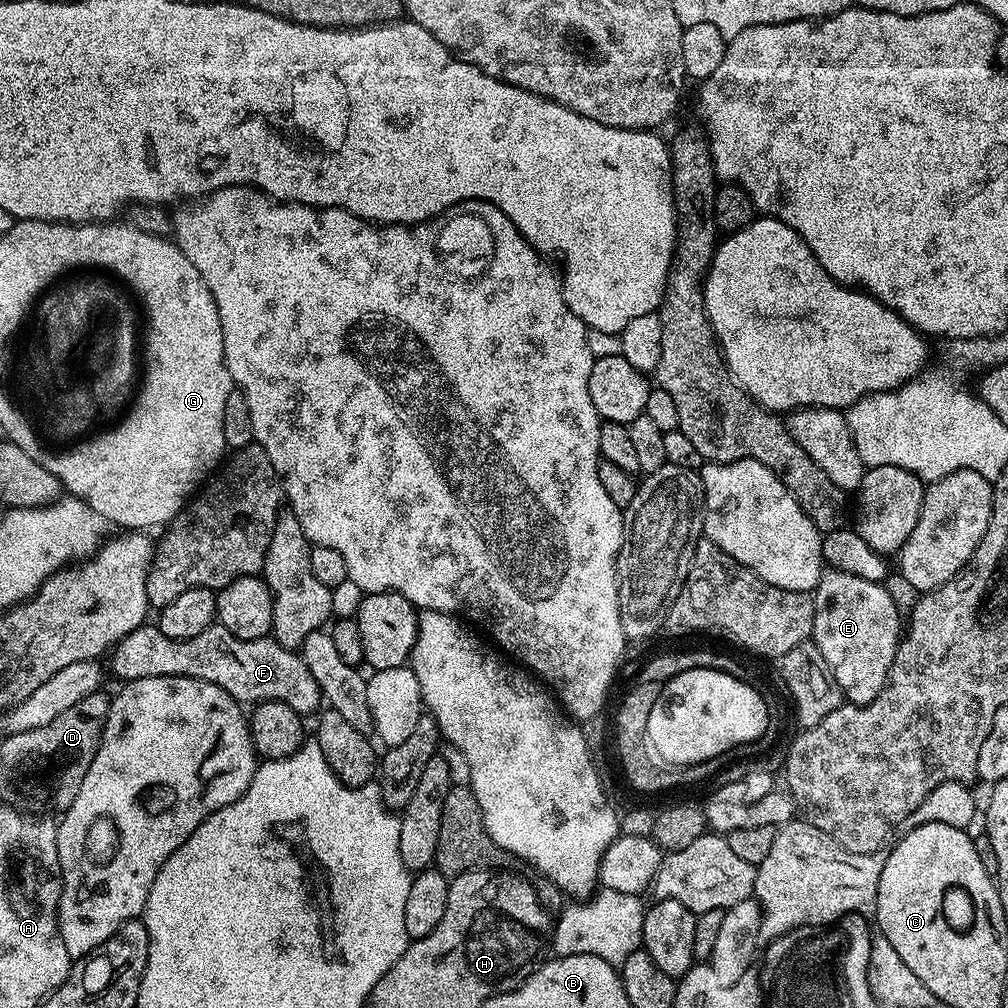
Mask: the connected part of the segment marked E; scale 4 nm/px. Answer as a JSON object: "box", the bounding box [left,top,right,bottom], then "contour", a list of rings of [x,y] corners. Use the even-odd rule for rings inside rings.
{"box":[811,571,902,704],"contour":[[[825,571],[814,589],[811,643],[822,650],[849,704],[869,704],[888,685],[888,675],[902,639],[901,609],[894,606],[883,583],[866,582],[854,574]]]}

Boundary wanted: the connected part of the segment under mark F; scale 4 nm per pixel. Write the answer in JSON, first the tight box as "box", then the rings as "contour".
{"box":[110,622,322,714],"contour":[[[145,622],[119,640],[110,652],[112,672],[120,682],[151,676],[189,676],[214,682],[214,686],[222,686],[226,694],[241,702],[277,700],[301,714],[315,713],[322,704],[321,692],[311,677],[305,657],[296,655],[300,654],[291,648],[283,648],[268,636],[257,640],[232,636],[230,630],[218,622],[202,630],[202,634],[194,634],[194,638],[185,640],[166,638],[159,626]]]}

